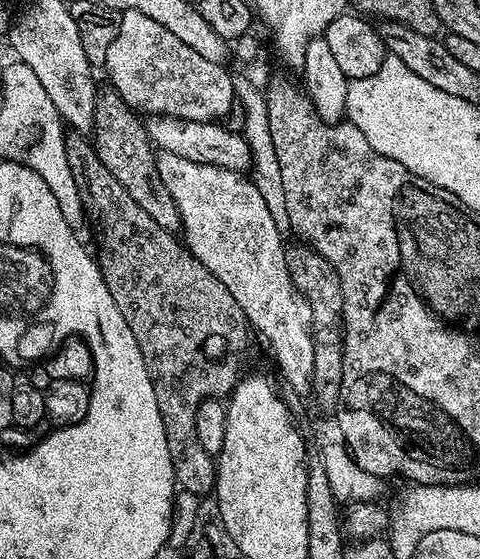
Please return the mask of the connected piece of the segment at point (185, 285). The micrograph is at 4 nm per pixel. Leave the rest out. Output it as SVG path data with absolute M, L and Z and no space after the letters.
M70 133L65 139L65 151L68 181L73 181L82 208L97 221L97 230L101 233L99 266L106 288L145 357L147 372L155 388L155 400L159 404L159 416L163 416L163 432L167 436L167 452L171 456L176 485L193 494L205 494L208 490L210 493L217 481L217 464L214 455L203 452L203 444L199 444L195 416L208 398L220 399L232 395L234 387L241 381L241 365L245 362L245 349L249 346L251 335L250 322L223 281L217 279L192 251L182 245L176 233L169 233L160 227L128 195L128 190L107 170L97 155L94 143L84 133Z

